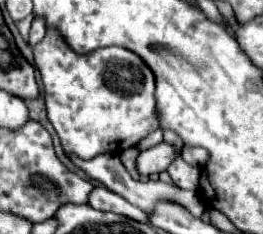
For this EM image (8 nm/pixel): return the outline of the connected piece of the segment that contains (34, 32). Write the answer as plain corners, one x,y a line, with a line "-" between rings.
34,17
32,29
30,29
30,41
28,43
34,47
44,37
44,33
46,33
46,21
42,17

